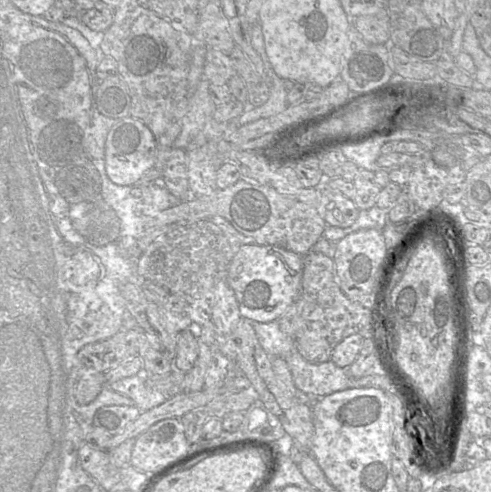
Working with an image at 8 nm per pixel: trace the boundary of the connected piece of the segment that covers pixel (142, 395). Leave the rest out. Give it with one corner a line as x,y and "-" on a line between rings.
144,374
123,378
104,387
109,387
114,392
130,398
140,412
147,411
167,400
161,393
146,385

